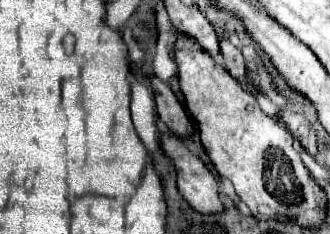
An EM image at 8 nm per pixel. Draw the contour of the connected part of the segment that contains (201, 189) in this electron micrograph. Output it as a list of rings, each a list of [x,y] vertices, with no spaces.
[[[161,134],[161,148],[173,160],[177,170],[177,188],[191,208],[199,214],[223,212],[225,208],[219,198],[217,178],[209,172],[209,168],[173,134]]]

